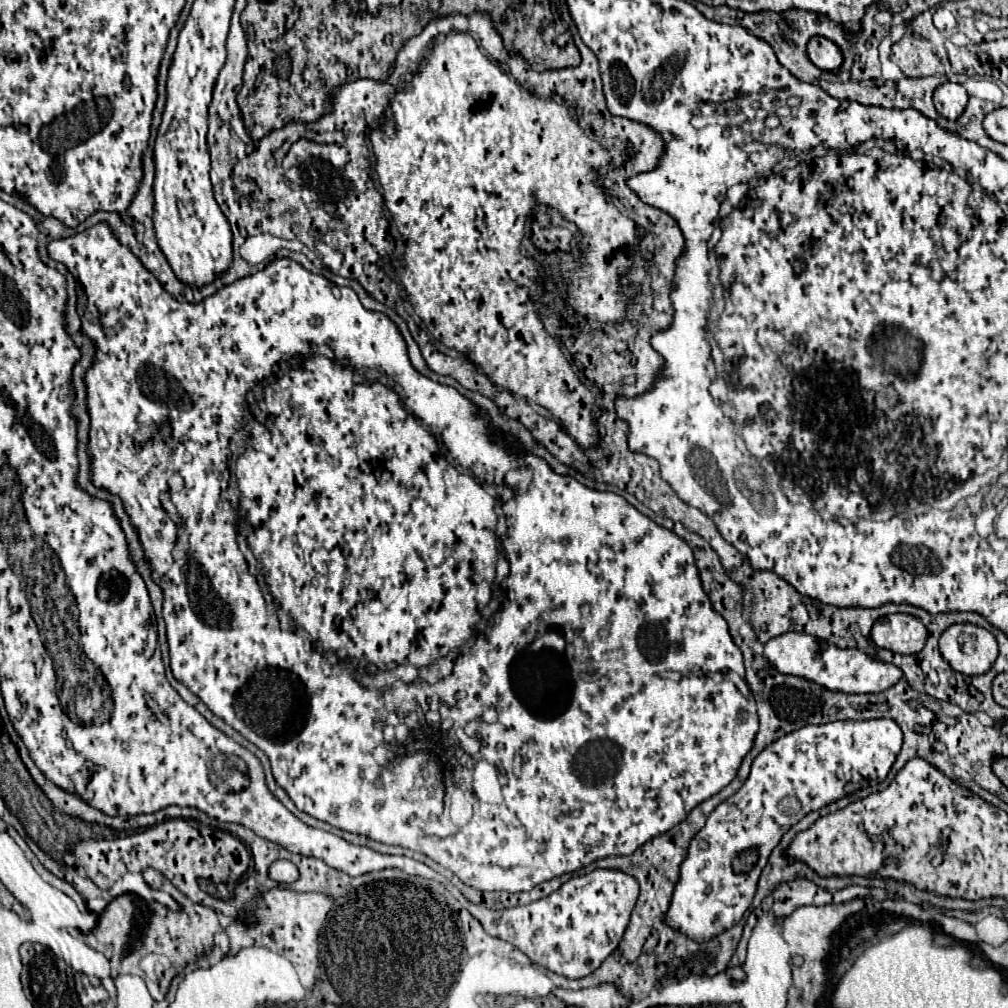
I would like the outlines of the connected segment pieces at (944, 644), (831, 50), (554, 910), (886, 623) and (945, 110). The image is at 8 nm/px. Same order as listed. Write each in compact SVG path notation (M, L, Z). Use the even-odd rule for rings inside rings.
M969 622L949 626L939 638L939 650L953 670L967 676L985 674L999 654L995 636Z
M815 36L807 44L809 60L821 70L837 70L843 64L843 54L835 42L823 36Z
M599 868L585 876L571 878L541 900L505 910L489 910L471 904L455 886L449 890L469 914L481 922L487 934L511 942L529 956L531 962L565 978L583 978L601 966L601 962L617 948L639 896L639 884L633 876L621 870Z
M889 614L873 624L871 640L891 652L915 654L927 642L927 628L911 614Z
M943 82L943 86L939 86L933 94L933 102L941 116L947 120L957 120L967 104L967 90L961 84Z

